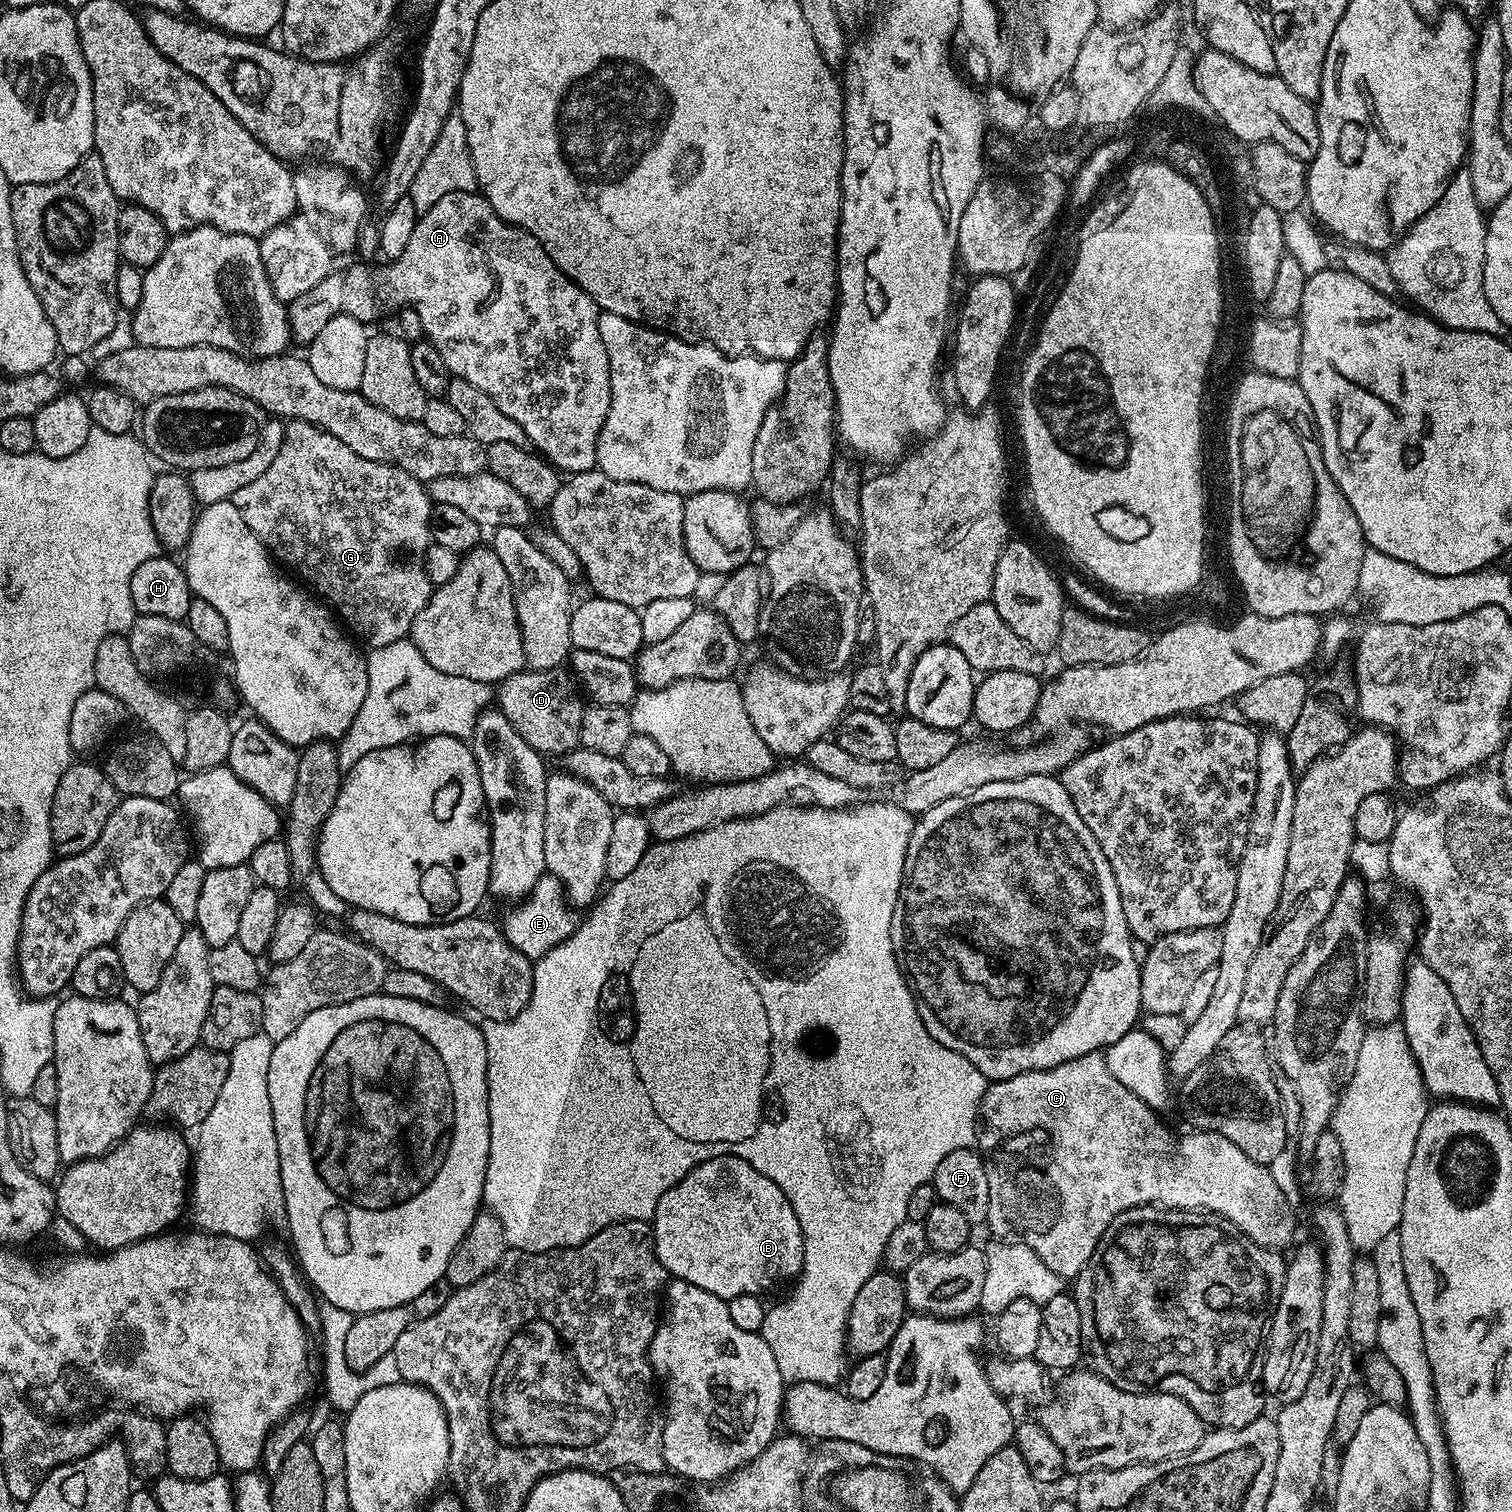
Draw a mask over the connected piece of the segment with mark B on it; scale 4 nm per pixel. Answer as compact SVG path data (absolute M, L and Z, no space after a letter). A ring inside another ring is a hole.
M708 1170L688 1172L686 1178L682 1178L674 1186L670 1186L667 1196L658 1198L656 1212L652 1215L650 1221L656 1253L669 1277L673 1280L690 1282L690 1286L698 1286L700 1289L708 1291L709 1294L718 1294L718 1298L726 1301L739 1295L754 1295L760 1298L764 1296L763 1292L768 1292L771 1288L786 1283L787 1280L789 1282L795 1281L804 1265L802 1226L798 1226L798 1214L794 1214L794 1208L790 1206L790 1202L786 1202L786 1194L782 1194L782 1190L778 1190L777 1184L770 1182L770 1178L766 1178L766 1174L758 1174L751 1170L740 1170L744 1172L736 1172L733 1176L727 1176L724 1172L704 1171Z

